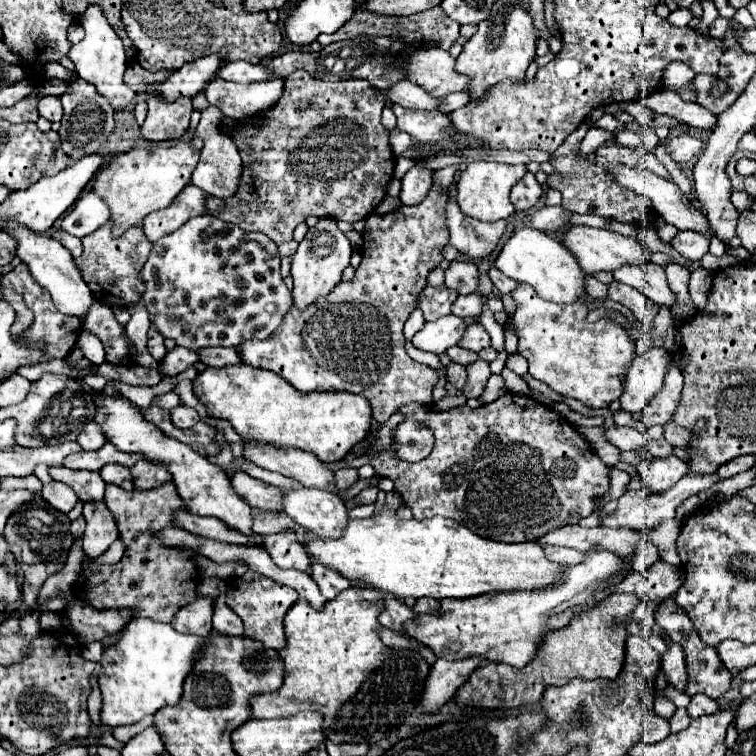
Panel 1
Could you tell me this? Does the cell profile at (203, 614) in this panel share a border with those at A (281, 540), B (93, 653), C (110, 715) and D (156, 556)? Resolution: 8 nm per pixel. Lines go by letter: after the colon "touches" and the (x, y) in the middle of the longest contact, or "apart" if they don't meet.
A: apart
B: apart
C: touches (187, 633)
D: touches (182, 607)

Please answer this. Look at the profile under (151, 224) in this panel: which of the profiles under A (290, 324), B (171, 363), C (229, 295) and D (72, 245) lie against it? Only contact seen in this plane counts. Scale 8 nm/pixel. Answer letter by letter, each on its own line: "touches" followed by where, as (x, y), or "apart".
A: apart
B: apart
C: touches (179, 227)
D: apart

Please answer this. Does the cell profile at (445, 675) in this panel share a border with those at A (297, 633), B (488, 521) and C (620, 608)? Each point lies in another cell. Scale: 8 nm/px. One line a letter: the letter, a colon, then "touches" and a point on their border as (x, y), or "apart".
A: touches (424, 683)
B: apart
C: touches (468, 678)

